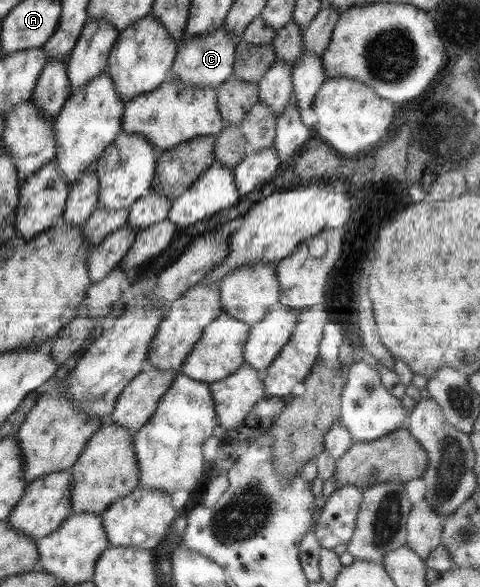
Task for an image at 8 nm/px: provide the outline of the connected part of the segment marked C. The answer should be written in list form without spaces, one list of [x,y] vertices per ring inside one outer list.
[[[222,26],[212,34],[179,42],[169,80],[177,78],[184,84],[196,88],[217,87],[233,75],[236,44],[240,41],[242,41],[242,36],[235,36]]]

